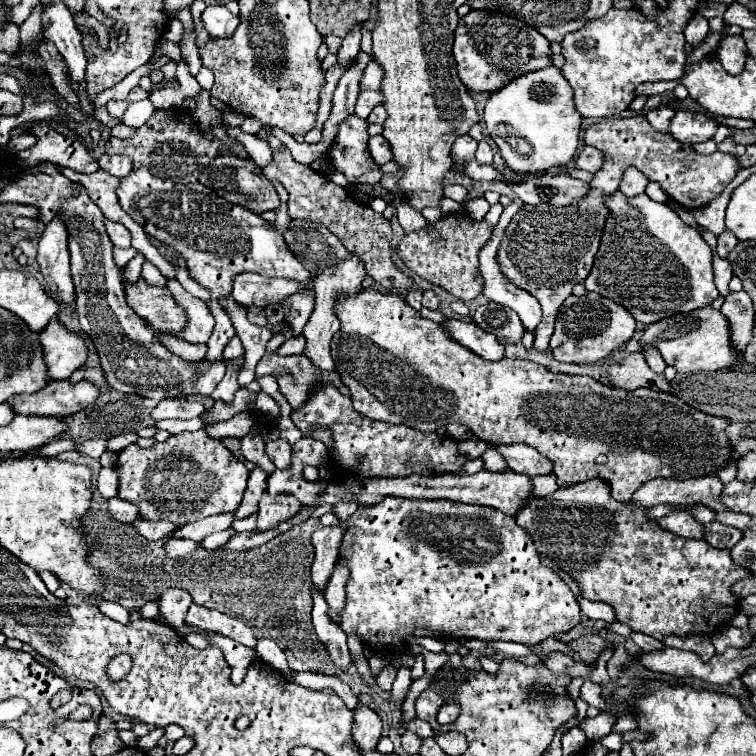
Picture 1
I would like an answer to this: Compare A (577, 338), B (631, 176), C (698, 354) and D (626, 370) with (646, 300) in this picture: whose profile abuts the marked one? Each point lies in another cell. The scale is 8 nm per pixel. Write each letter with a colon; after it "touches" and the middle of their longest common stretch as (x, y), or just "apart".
A: touches (616, 303)
B: touches (631, 196)
C: touches (675, 314)
D: apart

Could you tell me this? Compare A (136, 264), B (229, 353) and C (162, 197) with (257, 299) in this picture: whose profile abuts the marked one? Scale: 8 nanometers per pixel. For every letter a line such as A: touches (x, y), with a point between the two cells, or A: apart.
A: apart
B: apart
C: touches (266, 276)

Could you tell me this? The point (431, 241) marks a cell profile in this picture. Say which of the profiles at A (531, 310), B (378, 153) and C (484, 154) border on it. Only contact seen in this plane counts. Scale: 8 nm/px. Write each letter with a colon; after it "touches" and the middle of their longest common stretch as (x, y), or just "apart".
A: touches (479, 260)
B: apart
C: apart

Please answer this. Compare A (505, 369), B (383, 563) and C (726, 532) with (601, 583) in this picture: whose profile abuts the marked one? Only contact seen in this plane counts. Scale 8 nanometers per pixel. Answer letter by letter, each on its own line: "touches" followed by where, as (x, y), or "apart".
A: touches (603, 481)
B: touches (529, 535)
C: touches (713, 546)

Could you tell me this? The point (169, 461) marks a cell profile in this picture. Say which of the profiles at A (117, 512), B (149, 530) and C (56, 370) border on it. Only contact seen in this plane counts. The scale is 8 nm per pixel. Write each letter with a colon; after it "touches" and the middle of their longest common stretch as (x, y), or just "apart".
A: touches (131, 503)
B: touches (162, 519)
C: apart

